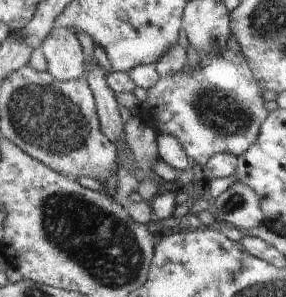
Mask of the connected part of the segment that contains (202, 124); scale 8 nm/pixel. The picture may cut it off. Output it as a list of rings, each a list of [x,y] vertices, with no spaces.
[[[228,45],[220,53],[204,55],[197,67],[185,66],[174,75],[158,79],[156,85],[152,85],[147,92],[145,105],[147,108],[155,109],[148,111],[148,121],[152,126],[159,129],[158,136],[163,132],[176,138],[185,151],[190,165],[201,170],[205,162],[217,153],[227,153],[239,156],[248,150],[248,147],[256,141],[259,129],[268,111],[264,108],[264,99],[260,85],[256,83],[249,63],[246,63],[241,52],[235,52]]]

